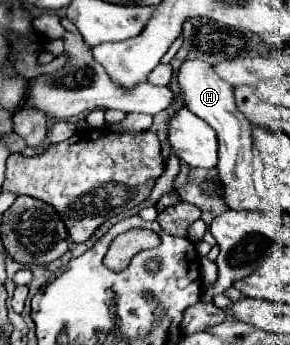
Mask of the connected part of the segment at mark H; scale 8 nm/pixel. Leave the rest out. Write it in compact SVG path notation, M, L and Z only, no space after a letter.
M190 60L182 64L178 72L178 82L182 86L186 106L202 118L206 124L210 124L216 130L220 150L218 150L218 180L222 184L222 200L230 210L262 210L260 198L256 196L254 184L252 184L252 136L250 136L250 122L246 116L236 108L234 102L234 86L224 82L206 62Z

